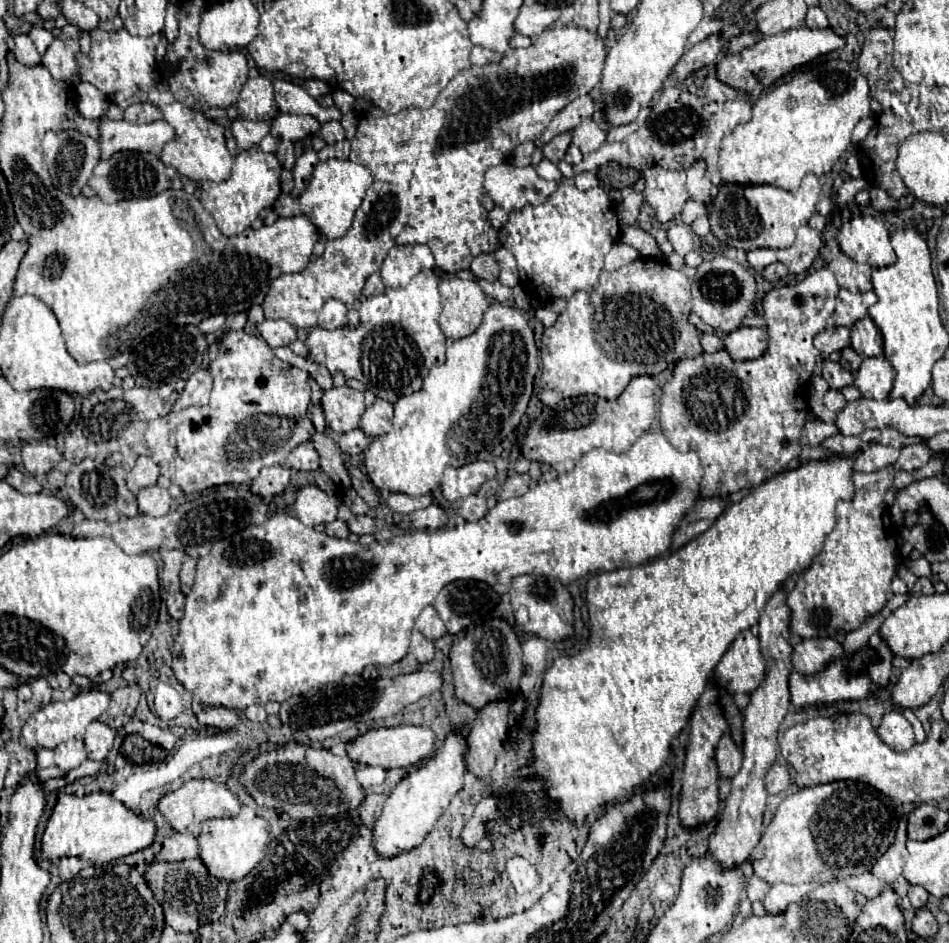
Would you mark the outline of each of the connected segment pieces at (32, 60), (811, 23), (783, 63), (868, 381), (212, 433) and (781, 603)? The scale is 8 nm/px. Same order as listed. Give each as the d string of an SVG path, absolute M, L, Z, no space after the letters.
M18 35L14 37L14 49L12 49L14 57L18 63L26 65L26 67L34 67L34 65L40 65L42 63L42 57L38 55L34 43L30 41L28 35Z
M814 7L814 9L808 11L806 25L808 25L808 27L818 27L818 29L822 29L822 27L828 27L828 19L826 19L826 15L824 15L818 7Z
M792 29L792 31L784 31L780 35L770 35L760 39L756 45L742 49L740 53L724 53L720 55L718 63L716 63L716 75L722 83L728 83L730 87L744 91L750 95L752 101L756 101L760 97L760 93L764 89L770 87L770 83L774 83L776 79L780 79L782 75L790 73L792 69L820 57L826 55L830 51L842 49L844 47L844 39L840 35L836 35L832 29Z
M866 357L854 373L854 387L862 397L882 401L888 397L894 381L894 369L884 357Z
M228 331L218 357L210 361L208 371L212 375L212 393L206 407L172 411L146 423L146 443L152 461L160 467L160 473L184 493L198 493L224 483L252 483L262 467L284 465L288 453L300 443L310 441L310 431L314 429L312 419L306 413L310 403L310 375L280 361L262 337L246 331Z
M774 593L774 597L766 603L760 615L760 653L766 659L766 675L760 687L750 693L750 703L744 709L744 759L738 775L732 779L730 797L724 803L724 811L716 825L714 835L710 837L710 853L722 867L736 867L744 865L762 837L762 815L766 807L766 789L764 789L764 775L768 773L770 765L776 759L778 749L778 729L784 721L784 715L790 707L790 693L788 693L788 675L792 671L792 645L788 645L788 623L790 623L790 609L786 607L786 595Z

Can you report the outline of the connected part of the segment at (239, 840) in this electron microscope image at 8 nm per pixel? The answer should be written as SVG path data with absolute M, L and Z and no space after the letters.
M254 815L254 817L228 817L228 819L208 819L202 823L200 831L200 859L208 867L208 871L222 879L222 881L240 881L246 877L262 859L264 849L270 841L268 821Z

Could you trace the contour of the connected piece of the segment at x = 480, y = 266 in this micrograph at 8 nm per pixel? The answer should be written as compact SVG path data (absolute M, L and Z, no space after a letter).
M480 253L476 259L472 259L472 265L470 265L470 271L480 277L480 279L486 279L486 281L496 281L498 279L498 263L496 263L496 257L492 253Z

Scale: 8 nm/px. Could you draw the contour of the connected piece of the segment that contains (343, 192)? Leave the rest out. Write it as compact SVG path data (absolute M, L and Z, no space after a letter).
M328 159L324 163L318 163L314 169L314 175L306 187L306 191L300 195L300 199L292 199L290 195L280 195L274 203L274 211L278 217L294 217L294 215L308 215L318 225L318 231L326 239L344 237L346 231L352 227L354 213L362 203L362 197L366 189L372 185L372 175L364 165L358 165L350 159Z

